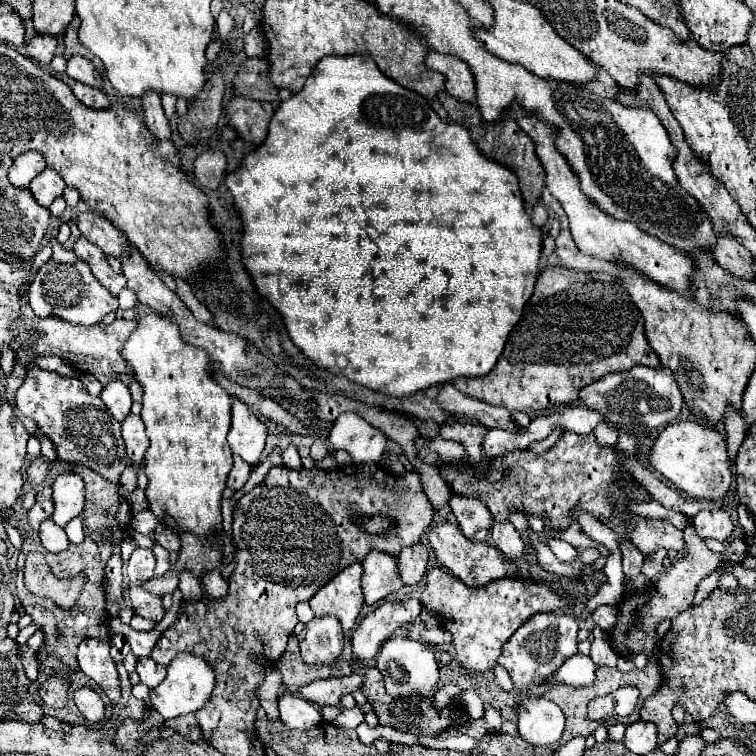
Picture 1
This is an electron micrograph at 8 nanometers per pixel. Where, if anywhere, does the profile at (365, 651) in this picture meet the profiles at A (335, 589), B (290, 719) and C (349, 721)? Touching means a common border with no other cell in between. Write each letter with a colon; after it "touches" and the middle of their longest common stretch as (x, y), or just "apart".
A: touches (355, 626)
B: apart
C: apart

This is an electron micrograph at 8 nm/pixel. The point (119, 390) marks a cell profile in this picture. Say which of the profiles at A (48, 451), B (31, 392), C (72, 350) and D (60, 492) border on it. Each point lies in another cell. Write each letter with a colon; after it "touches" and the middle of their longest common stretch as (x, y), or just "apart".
A: apart
B: touches (108, 410)
C: touches (116, 379)
D: apart

